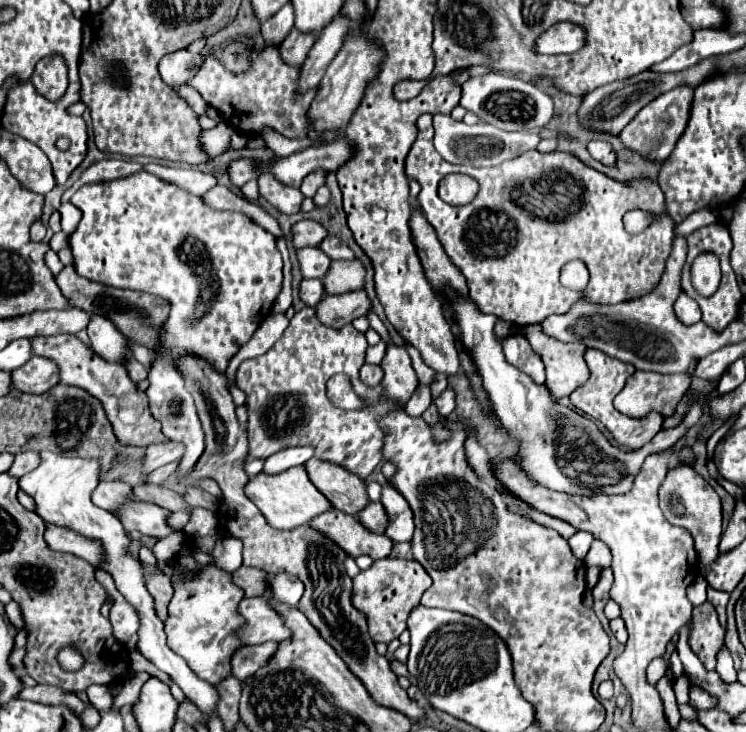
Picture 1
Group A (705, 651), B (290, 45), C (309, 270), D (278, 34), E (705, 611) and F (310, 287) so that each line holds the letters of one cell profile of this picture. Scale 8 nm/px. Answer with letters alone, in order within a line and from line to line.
A E
B
C
D
F

